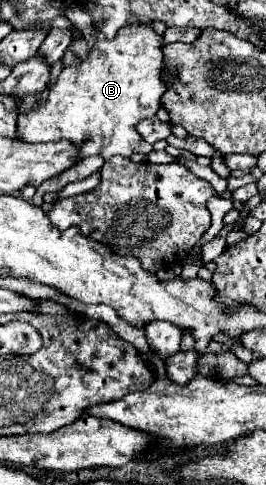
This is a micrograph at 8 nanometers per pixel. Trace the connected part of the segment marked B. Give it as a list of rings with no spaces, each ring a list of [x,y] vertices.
[[[138,22],[124,26],[112,40],[108,40],[102,32],[96,32],[96,44],[88,50],[88,58],[80,60],[78,66],[64,66],[60,76],[48,84],[48,98],[38,108],[18,116],[18,134],[22,140],[30,143],[35,140],[70,140],[74,144],[82,144],[82,156],[100,154],[106,160],[112,156],[132,156],[134,152],[150,154],[152,146],[138,138],[134,126],[158,112],[160,98],[168,90],[168,80],[176,80],[176,70],[166,68],[162,54],[162,36],[154,32],[152,24]]]

